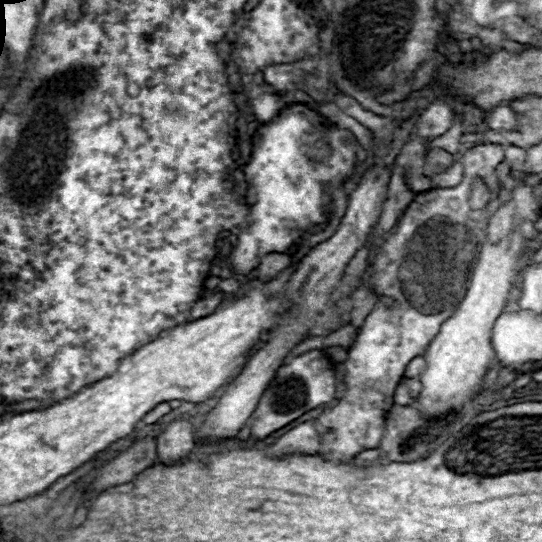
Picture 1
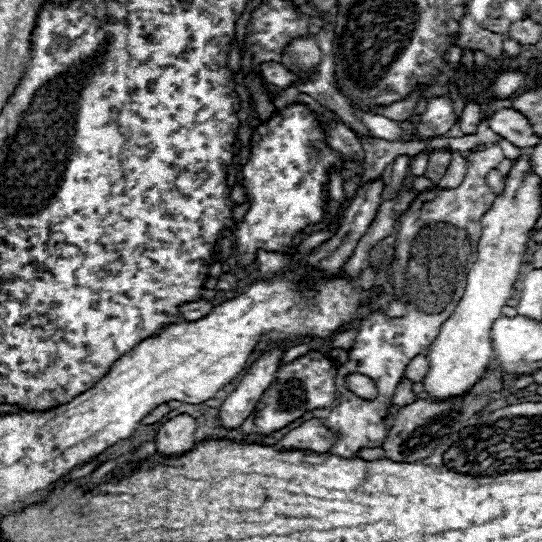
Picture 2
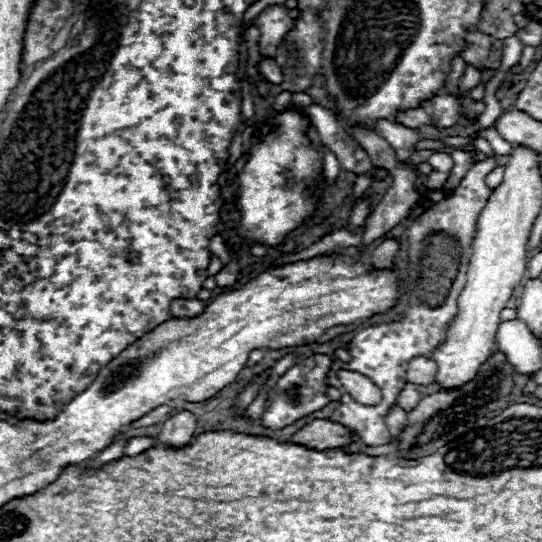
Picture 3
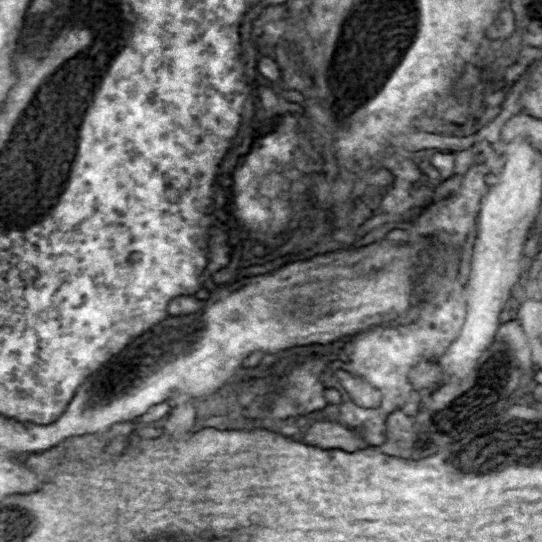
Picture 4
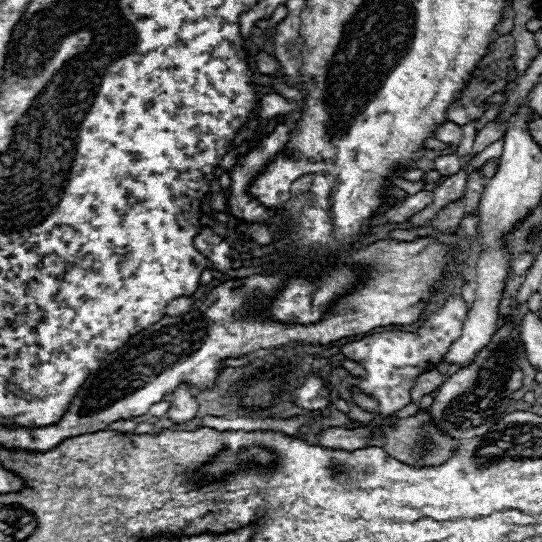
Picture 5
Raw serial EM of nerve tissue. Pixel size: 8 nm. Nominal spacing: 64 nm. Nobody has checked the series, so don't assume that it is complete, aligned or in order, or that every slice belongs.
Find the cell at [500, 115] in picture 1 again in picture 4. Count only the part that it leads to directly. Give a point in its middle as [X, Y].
[540, 133]

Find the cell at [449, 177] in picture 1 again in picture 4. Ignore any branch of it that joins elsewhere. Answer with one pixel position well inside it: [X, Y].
[466, 159]

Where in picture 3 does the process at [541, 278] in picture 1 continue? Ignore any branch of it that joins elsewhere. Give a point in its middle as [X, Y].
[537, 306]

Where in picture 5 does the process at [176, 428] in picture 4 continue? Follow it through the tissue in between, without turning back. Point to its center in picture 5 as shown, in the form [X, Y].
[184, 409]

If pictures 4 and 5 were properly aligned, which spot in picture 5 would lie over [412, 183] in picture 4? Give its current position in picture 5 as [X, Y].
[412, 183]

